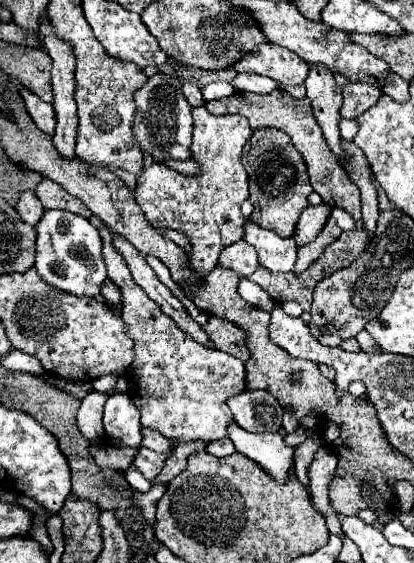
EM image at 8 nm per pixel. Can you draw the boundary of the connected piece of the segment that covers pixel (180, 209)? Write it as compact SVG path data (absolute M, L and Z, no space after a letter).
M205 106L193 108L193 120L191 156L199 164L199 174L185 176L161 164L151 164L139 176L135 190L137 204L151 226L179 230L189 238L191 250L187 252L187 264L191 274L183 286L203 284L205 276L219 264L221 250L243 238L247 218L241 214L241 204L249 198L249 184L241 164L241 152L253 134L247 118L239 114L215 116Z

